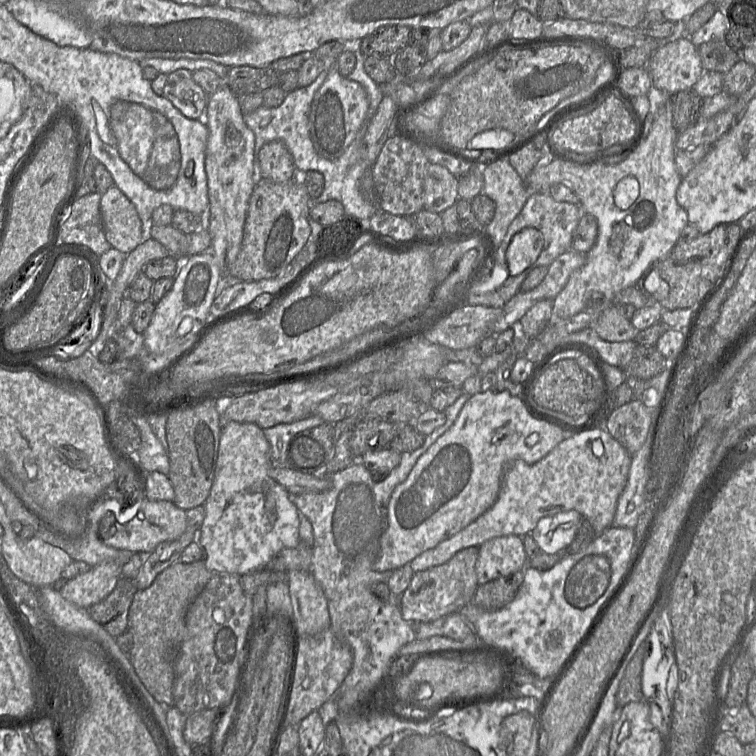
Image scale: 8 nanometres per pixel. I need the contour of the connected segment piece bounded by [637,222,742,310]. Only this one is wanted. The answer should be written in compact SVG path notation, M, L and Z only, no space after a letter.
M737 222L723 223L690 242L678 242L665 258L652 264L643 273L637 286L651 302L658 303L663 309L695 306L722 275L740 240L741 230Z

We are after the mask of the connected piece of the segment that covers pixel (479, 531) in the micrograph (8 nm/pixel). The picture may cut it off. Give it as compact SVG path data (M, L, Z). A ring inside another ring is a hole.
M603 424L580 434L568 435L543 459L529 464L521 459L507 464L502 487L495 503L467 527L424 551L412 561L414 573L442 565L457 552L472 546L479 547L492 538L525 536L538 521L560 512L575 510L586 519L597 534L612 526L618 498L629 474L631 454L603 427Z

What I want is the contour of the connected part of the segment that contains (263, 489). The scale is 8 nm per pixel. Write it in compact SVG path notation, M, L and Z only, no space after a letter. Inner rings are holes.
M230 421L220 433L214 479L204 503L205 518L196 541L211 572L236 576L265 568L285 548L300 544L300 513L289 492L268 474L270 446L263 429Z

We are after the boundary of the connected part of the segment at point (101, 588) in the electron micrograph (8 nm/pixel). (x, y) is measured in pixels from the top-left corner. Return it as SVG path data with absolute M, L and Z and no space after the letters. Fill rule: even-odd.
M102 562L99 565L65 582L59 591L63 598L73 604L89 608L112 593L121 577L121 565Z

